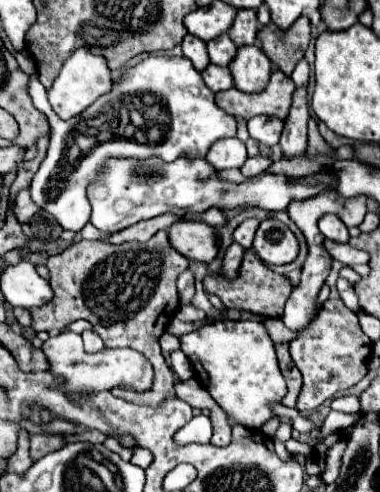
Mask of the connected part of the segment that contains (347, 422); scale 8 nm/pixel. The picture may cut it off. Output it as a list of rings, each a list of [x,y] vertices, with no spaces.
[[[331,410],[323,424],[321,425],[320,432],[317,436],[317,444],[322,442],[326,436],[342,428],[351,426],[360,418],[360,413],[358,414],[344,414],[335,410]]]

